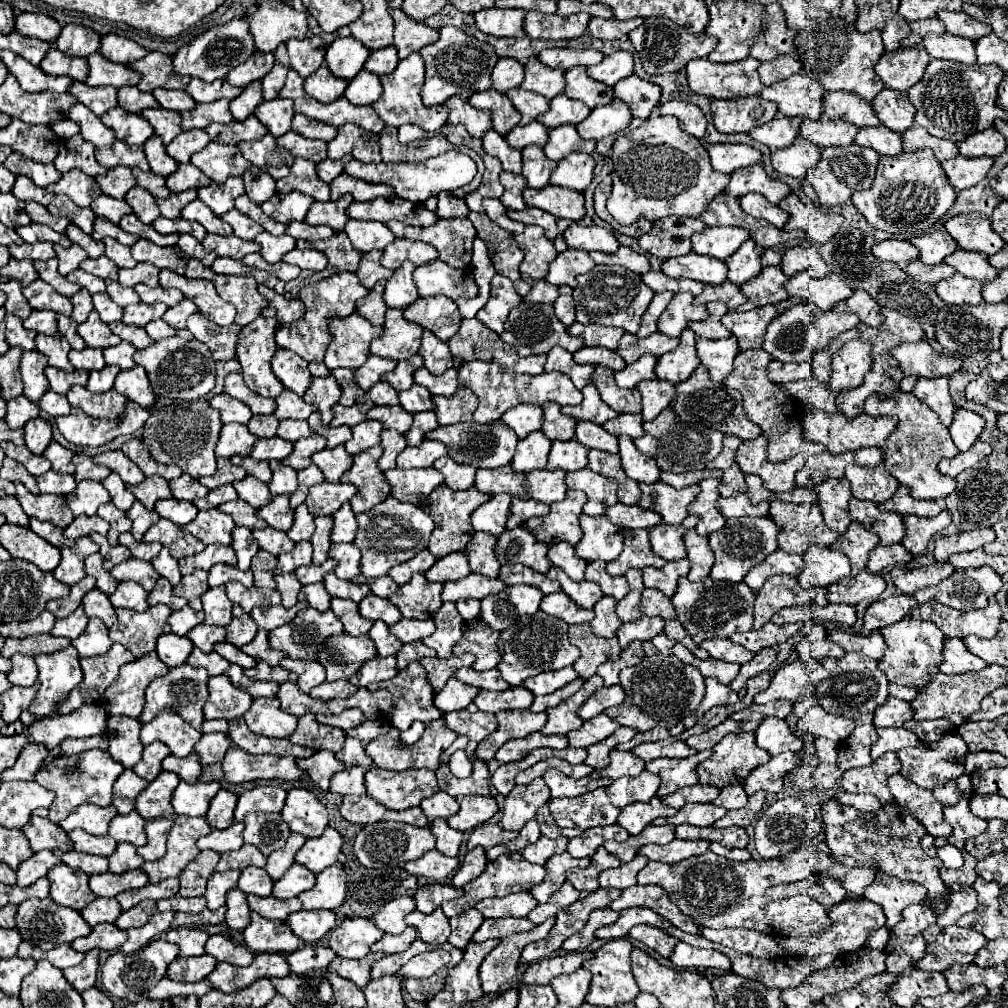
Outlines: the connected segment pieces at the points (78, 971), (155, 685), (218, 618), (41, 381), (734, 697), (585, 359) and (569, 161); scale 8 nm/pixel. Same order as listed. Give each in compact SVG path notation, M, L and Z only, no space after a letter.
M90 950L86 954L86 958L82 960L80 966L72 966L72 968L66 968L64 970L64 976L66 980L78 990L78 992L84 992L86 988L92 988L96 986L96 978L98 978L98 952L100 950Z
M182 664L182 666L170 668L166 676L154 678L150 682L150 686L146 688L146 704L144 704L144 710L142 710L138 720L142 724L146 724L146 722L154 720L158 712L162 712L166 708L172 708L188 724L192 724L198 732L202 732L202 722L204 722L202 708L204 708L206 700L208 700L208 672L204 668L194 668L190 664Z
M216 586L204 592L202 604L204 604L204 614L206 614L204 624L226 626L232 620L232 602L228 600L224 586Z
M24 352L20 360L20 374L24 382L24 396L32 402L38 402L42 394L48 390L48 378L44 376L44 368L48 366L46 356L40 352Z
M706 678L706 696L700 702L700 706L696 708L696 718L704 716L706 710L710 710L712 706L722 706L722 704L734 704L738 700L742 700L746 694L746 688L734 692L730 686L720 684L716 678Z
M594 346L594 348L580 348L578 352L574 352L574 362L576 364L602 364L602 366L608 366L612 370L622 370L626 366L626 362L622 360L622 356L614 350L608 350L608 348L600 348L600 346Z
M572 152L564 160L558 162L556 170L552 172L552 184L566 186L578 192L584 192L592 182L594 172L594 158L584 152Z

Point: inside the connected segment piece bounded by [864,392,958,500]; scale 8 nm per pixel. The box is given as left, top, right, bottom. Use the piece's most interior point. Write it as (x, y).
(912, 454)

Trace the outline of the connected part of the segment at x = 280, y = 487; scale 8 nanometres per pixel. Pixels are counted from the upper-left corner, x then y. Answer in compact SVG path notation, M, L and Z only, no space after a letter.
M270 460L270 468L272 468L272 472L274 472L272 482L268 484L272 496L296 492L298 480L296 480L296 470L294 470L294 468L286 466L286 464L280 462L280 460Z

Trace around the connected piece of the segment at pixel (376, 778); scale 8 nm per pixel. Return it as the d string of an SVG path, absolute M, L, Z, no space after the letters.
M372 768L364 776L364 784L366 794L390 810L420 806L422 798L428 798L440 790L432 770L390 772Z

